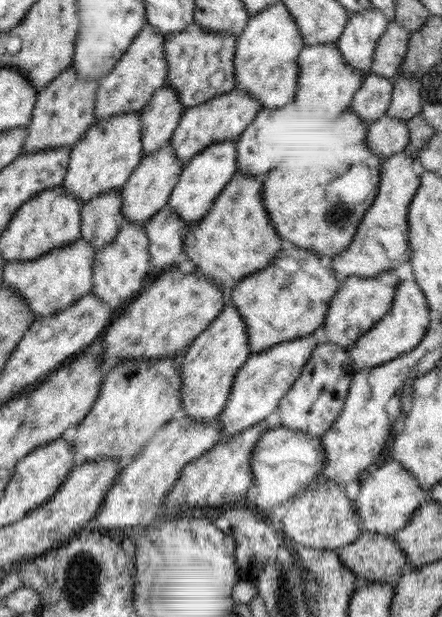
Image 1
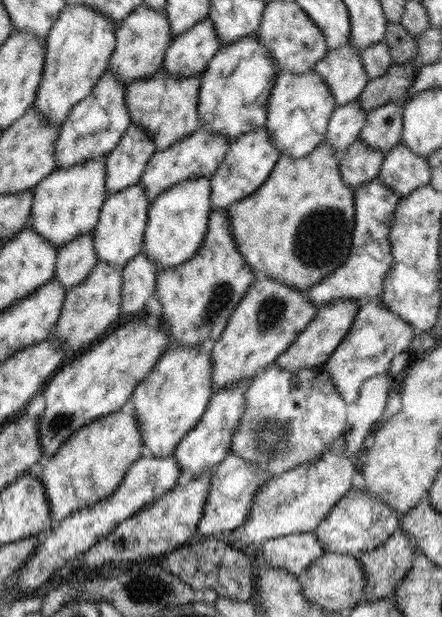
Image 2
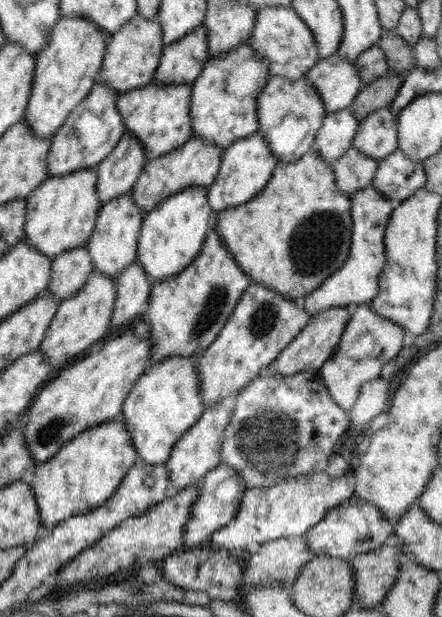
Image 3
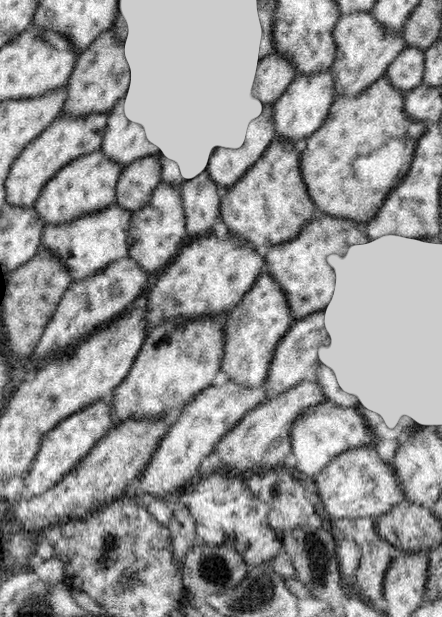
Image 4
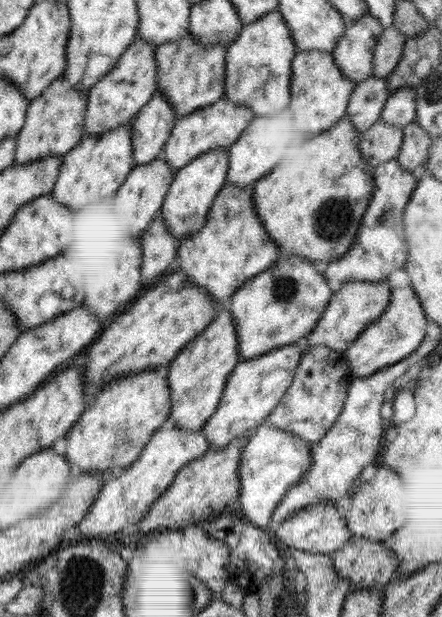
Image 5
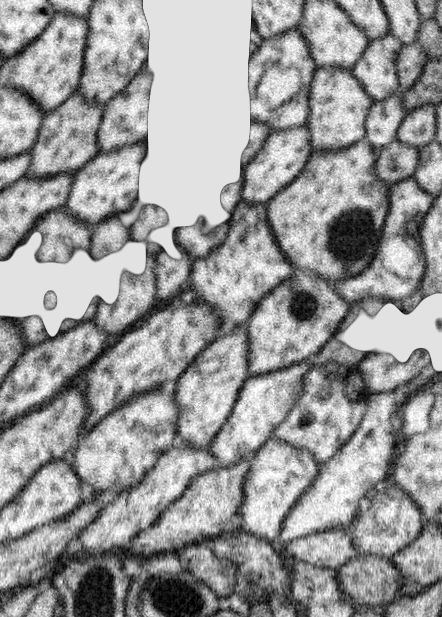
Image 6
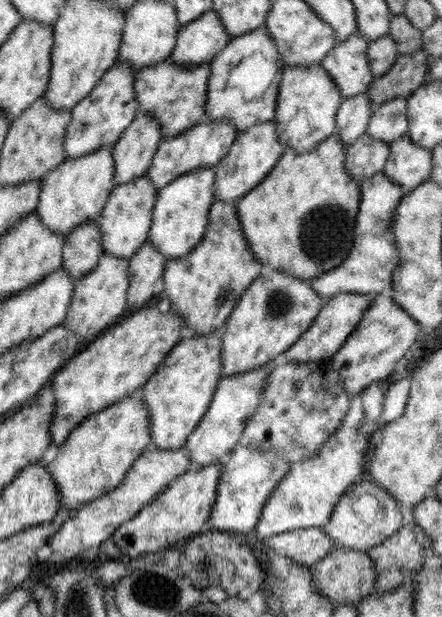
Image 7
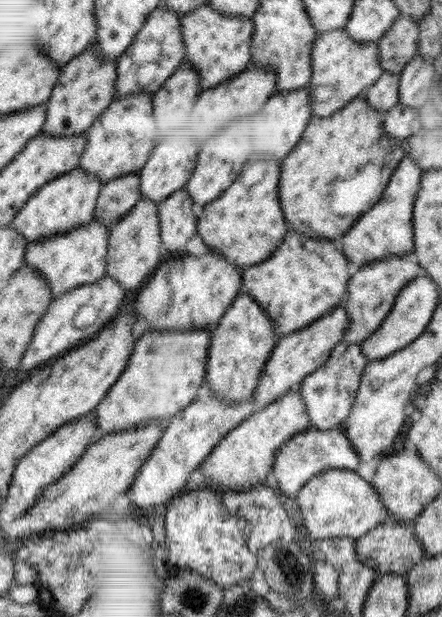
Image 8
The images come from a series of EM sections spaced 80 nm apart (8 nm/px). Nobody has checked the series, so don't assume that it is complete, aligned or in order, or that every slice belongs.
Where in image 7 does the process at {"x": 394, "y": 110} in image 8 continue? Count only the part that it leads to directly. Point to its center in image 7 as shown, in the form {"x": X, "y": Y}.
{"x": 366, "y": 157}

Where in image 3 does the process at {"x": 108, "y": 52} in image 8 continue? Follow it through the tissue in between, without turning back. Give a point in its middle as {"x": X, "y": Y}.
{"x": 69, "y": 67}

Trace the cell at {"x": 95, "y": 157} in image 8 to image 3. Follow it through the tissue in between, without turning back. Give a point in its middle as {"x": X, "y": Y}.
{"x": 60, "y": 213}

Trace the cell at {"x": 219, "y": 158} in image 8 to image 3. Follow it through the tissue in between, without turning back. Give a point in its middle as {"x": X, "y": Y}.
{"x": 171, "y": 235}

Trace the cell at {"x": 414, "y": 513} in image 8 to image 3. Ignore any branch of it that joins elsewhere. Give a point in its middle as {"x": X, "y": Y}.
{"x": 356, "y": 528}

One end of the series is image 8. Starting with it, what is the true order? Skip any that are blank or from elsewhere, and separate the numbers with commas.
8, 4, 1, 5, 6, 7, 2, 3

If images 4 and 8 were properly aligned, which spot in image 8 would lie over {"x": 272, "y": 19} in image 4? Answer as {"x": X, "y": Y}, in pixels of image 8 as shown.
{"x": 242, "y": 45}

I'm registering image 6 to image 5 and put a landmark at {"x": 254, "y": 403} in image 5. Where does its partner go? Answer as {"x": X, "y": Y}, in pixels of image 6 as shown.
{"x": 272, "y": 412}

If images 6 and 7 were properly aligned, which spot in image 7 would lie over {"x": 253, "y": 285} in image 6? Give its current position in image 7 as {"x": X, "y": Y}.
{"x": 232, "y": 277}

